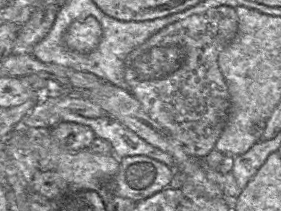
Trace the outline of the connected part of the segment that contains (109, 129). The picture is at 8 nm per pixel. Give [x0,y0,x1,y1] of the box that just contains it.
[62,112,176,170]

